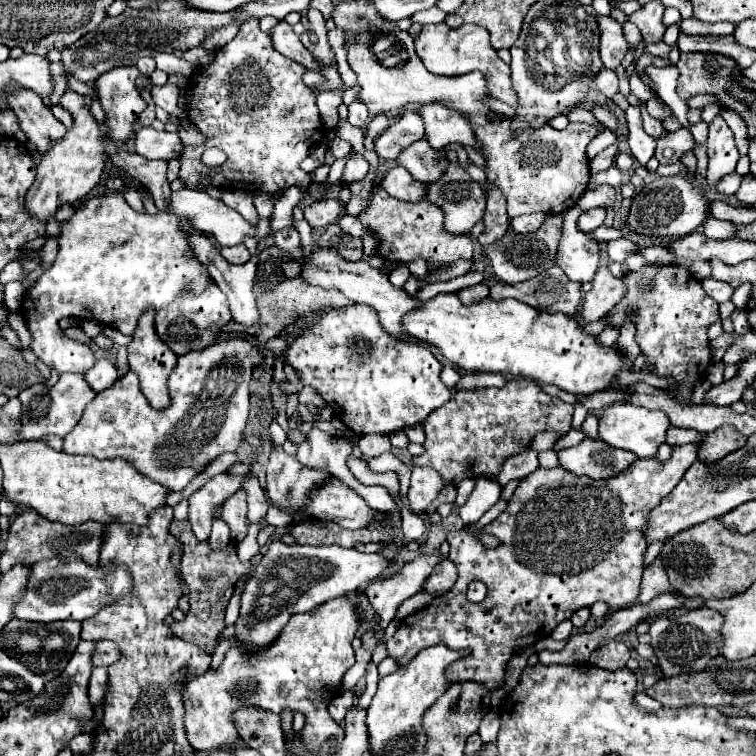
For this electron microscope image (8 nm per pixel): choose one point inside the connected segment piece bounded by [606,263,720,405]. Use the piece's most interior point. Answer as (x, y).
(671, 320)

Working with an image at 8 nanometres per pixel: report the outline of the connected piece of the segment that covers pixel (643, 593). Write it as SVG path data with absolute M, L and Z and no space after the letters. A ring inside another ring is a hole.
M656 559L648 569L644 569L638 599L640 599L640 603L646 603L646 601L650 601L652 597L656 597L664 591L674 591L674 589L668 585L668 577L664 573L660 559Z

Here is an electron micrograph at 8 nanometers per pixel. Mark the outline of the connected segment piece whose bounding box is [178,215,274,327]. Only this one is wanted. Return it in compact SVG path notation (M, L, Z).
M178 215L178 225L180 225L180 231L188 235L188 241L190 241L190 245L192 245L194 257L208 269L210 277L212 277L212 279L218 283L218 287L226 293L234 321L236 321L236 323L242 323L242 325L248 325L248 327L256 327L256 325L258 325L258 319L260 319L260 311L258 311L258 307L256 307L256 297L254 297L252 287L254 287L254 279L256 279L258 257L260 257L260 253L262 253L265 248L274 245L272 237L266 237L266 239L262 239L258 242L256 255L248 261L248 265L232 265L232 263L228 263L228 261L220 255L218 247L208 241L206 233L200 231L200 229L196 229L196 227L190 223L188 217Z

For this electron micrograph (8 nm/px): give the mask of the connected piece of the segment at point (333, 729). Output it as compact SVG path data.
M332 599L326 601L324 605L312 609L310 613L298 613L292 615L288 625L280 631L280 635L264 649L258 649L254 653L246 653L244 647L240 645L238 639L230 641L230 649L224 655L224 661L220 663L218 669L208 669L208 673L202 675L192 675L188 667L180 669L174 673L172 681L180 685L184 691L185 729L188 729L188 741L192 741L196 751L212 751L220 745L232 745L240 739L236 731L236 721L234 713L242 707L258 707L264 711L272 713L282 713L282 711L292 711L292 713L304 713L306 723L300 733L300 739L304 743L304 749L310 753L316 753L328 739L336 737L339 739L339 747L344 739L344 730L328 713L328 705L336 697L336 693L342 693L342 677L344 673L354 665L354 649L352 649L352 639L356 635L358 621L352 613L352 605L344 599Z

